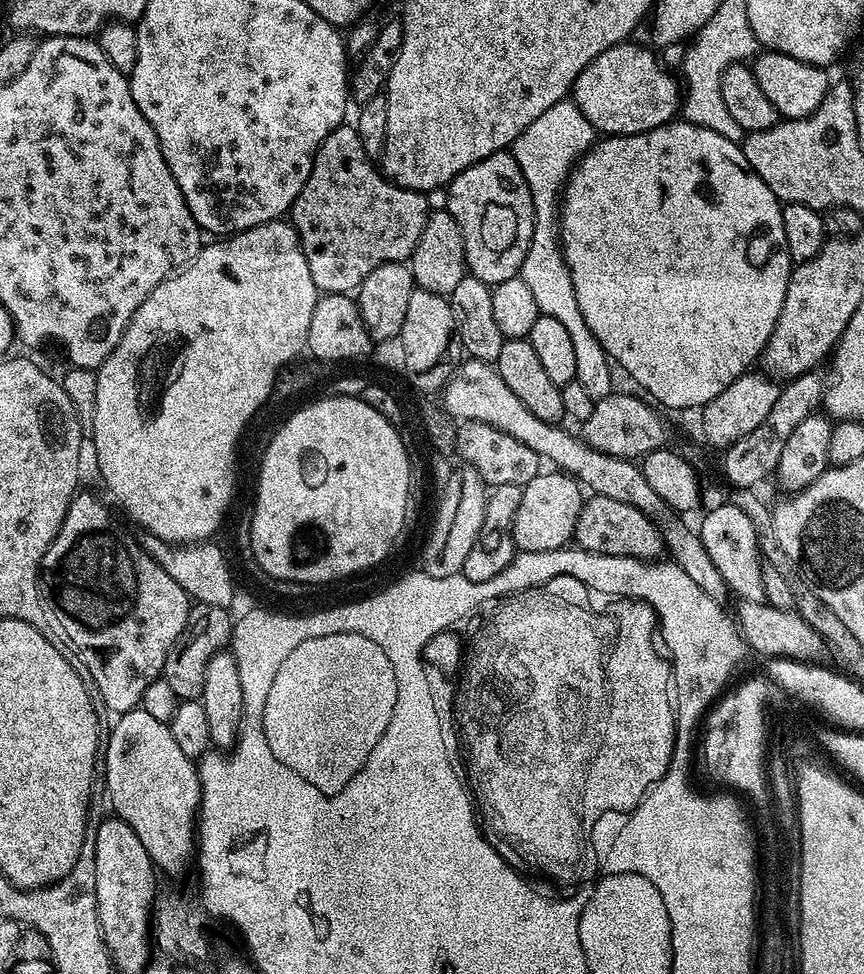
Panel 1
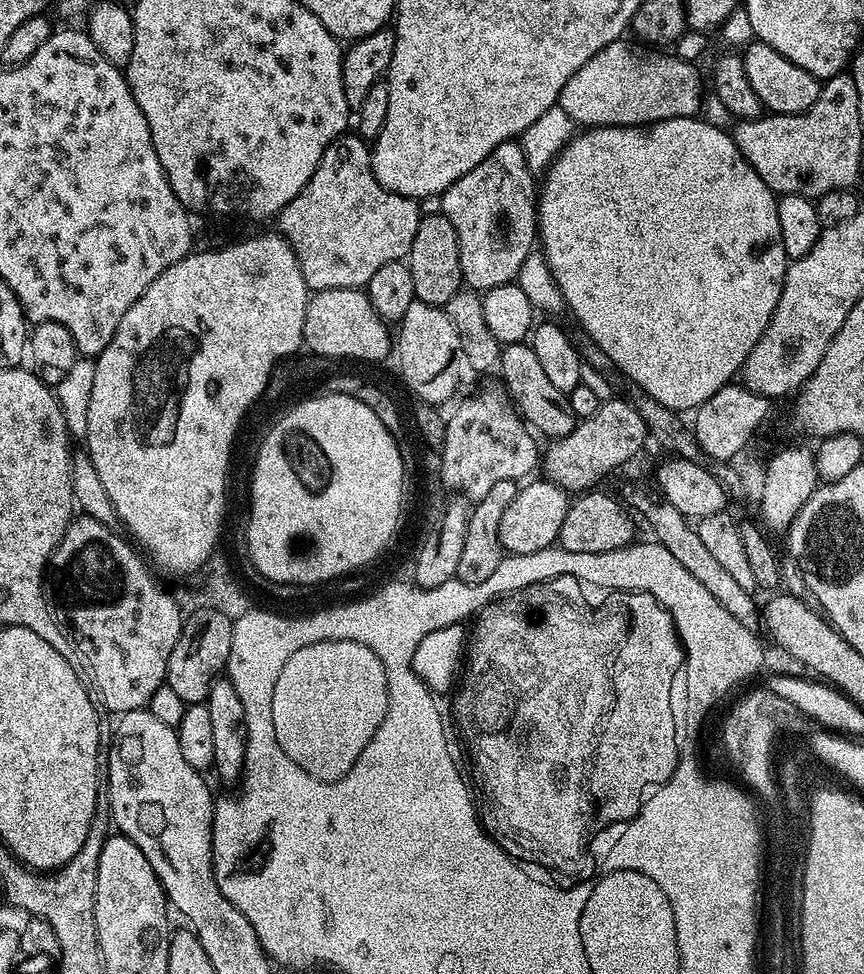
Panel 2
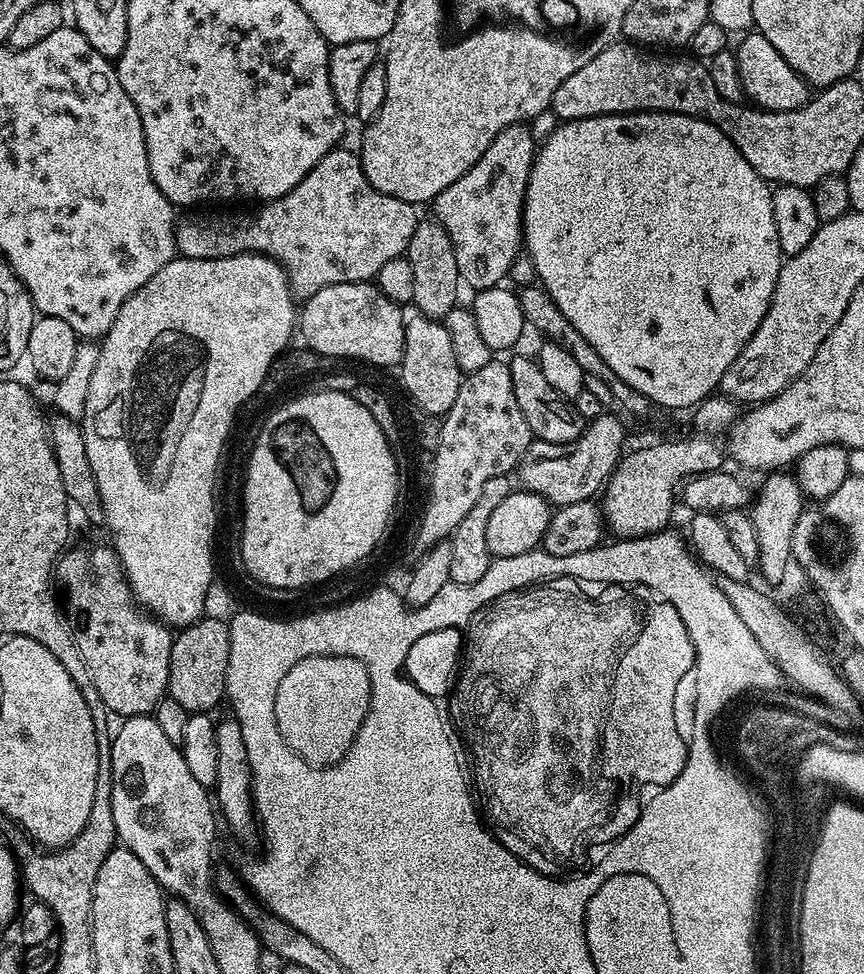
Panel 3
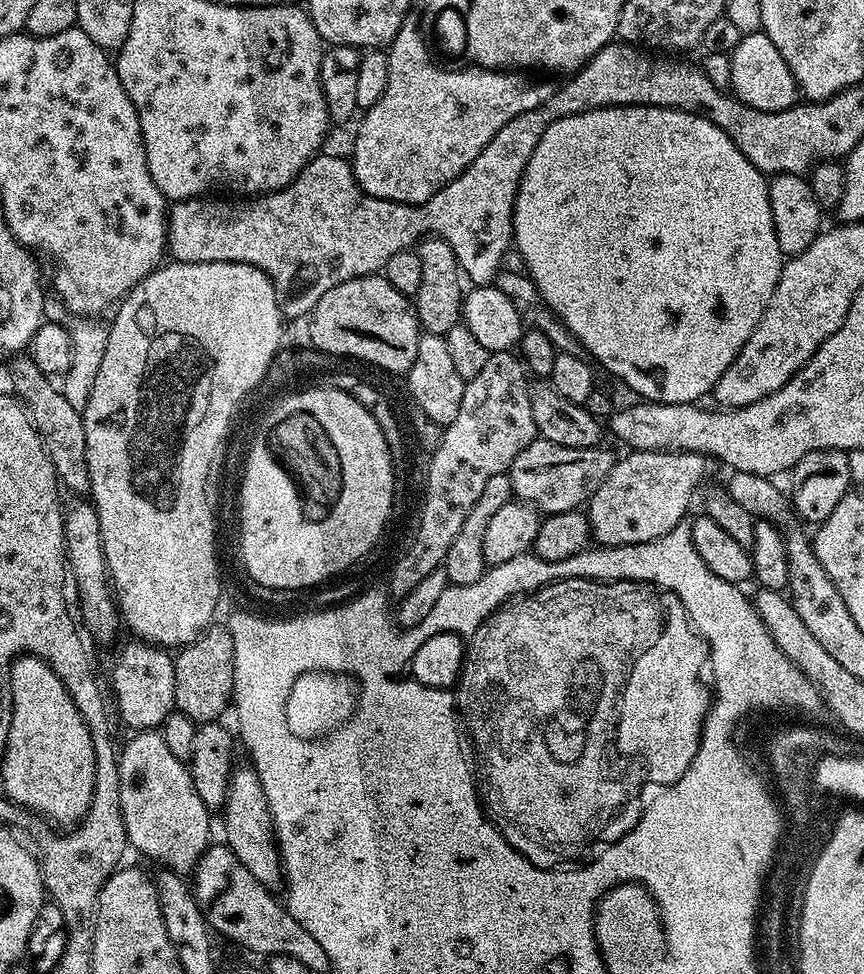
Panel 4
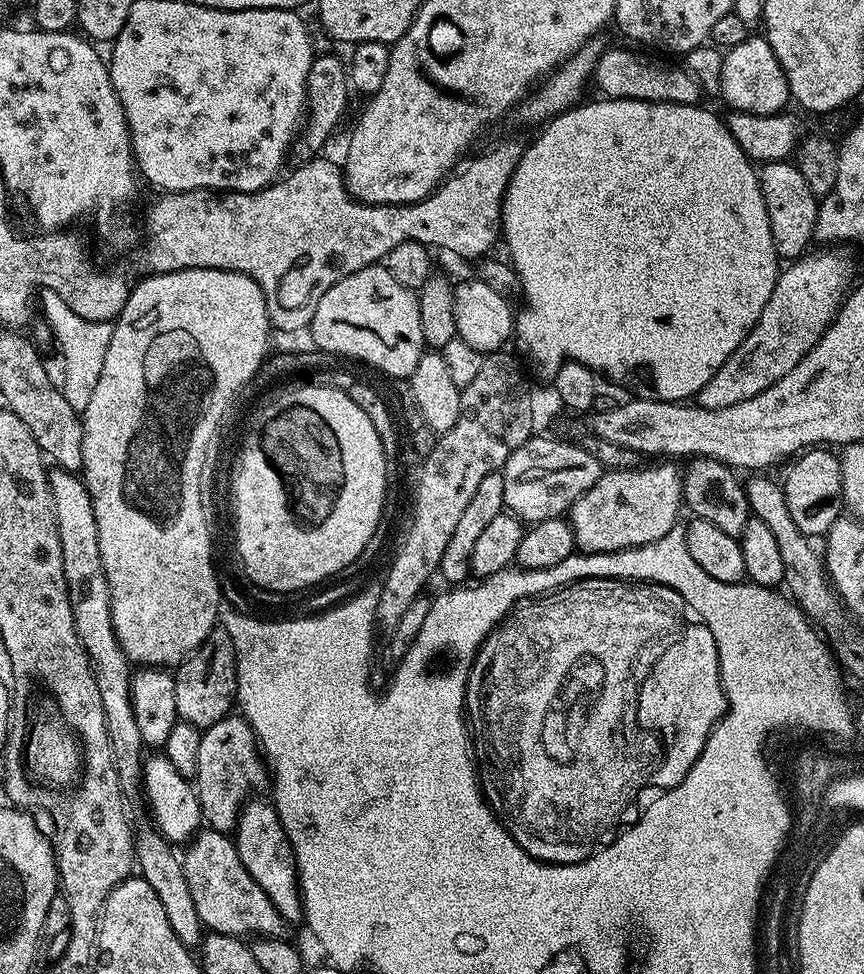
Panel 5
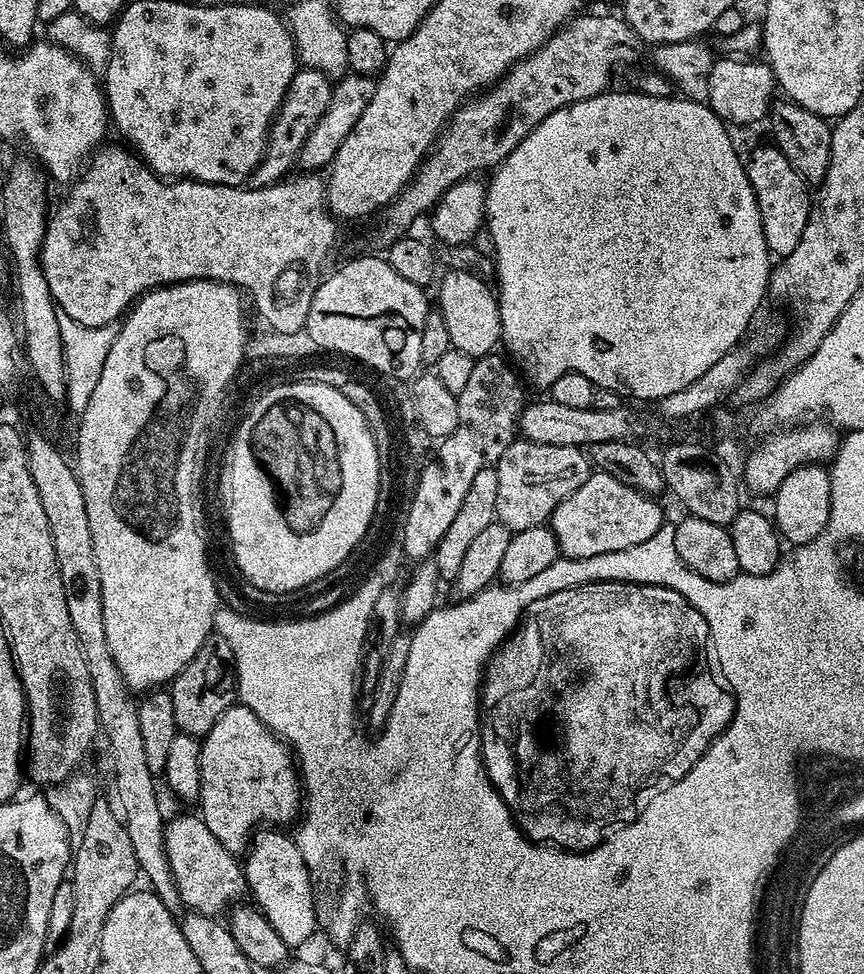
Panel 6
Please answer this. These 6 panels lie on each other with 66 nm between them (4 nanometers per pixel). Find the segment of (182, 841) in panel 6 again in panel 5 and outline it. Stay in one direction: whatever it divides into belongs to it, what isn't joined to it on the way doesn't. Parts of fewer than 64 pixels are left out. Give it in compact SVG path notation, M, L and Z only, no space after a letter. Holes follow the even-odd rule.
M205 827L187 841L184 850L182 863L186 886L190 888L190 898L194 898L201 925L209 933L239 938L284 938L289 935L289 921L274 910L274 904L266 898L262 886L250 878L250 870L242 866L242 858L238 858L236 842L231 835Z

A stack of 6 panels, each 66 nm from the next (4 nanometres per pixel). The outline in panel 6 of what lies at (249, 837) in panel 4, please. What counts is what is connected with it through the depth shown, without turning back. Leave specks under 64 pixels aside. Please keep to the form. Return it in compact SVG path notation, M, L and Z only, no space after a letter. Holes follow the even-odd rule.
M264 826L253 831L252 843L242 860L244 877L253 896L255 907L270 922L272 929L286 942L290 950L296 950L318 932L318 896L314 891L312 876L298 850L295 839L287 831L276 826Z

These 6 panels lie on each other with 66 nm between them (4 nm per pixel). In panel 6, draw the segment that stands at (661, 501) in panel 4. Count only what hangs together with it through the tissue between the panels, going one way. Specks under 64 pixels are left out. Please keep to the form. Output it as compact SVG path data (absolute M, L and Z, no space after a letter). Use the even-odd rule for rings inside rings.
M593 471L570 498L562 498L552 511L550 527L554 538L558 538L561 557L569 560L594 558L594 554L626 550L638 546L638 542L646 542L646 538L654 538L666 523L660 502L645 492L626 486L626 482L618 482L618 478L610 478L610 474Z

